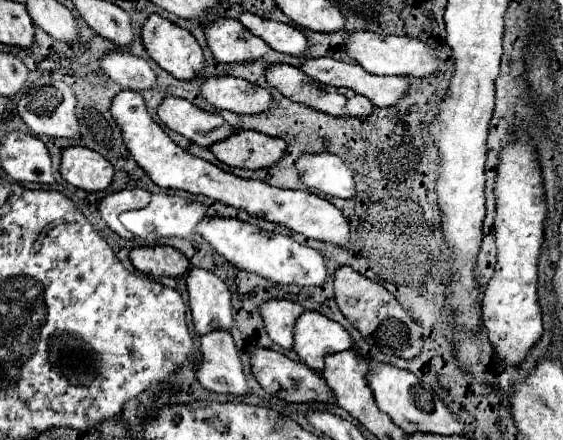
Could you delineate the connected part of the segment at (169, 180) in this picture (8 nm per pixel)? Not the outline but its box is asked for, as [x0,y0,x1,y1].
[110,90,352,250]

